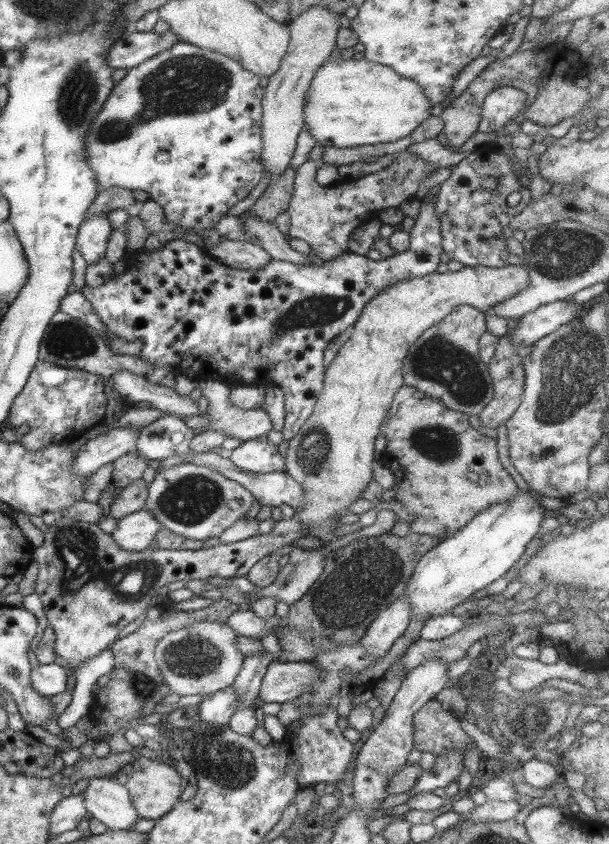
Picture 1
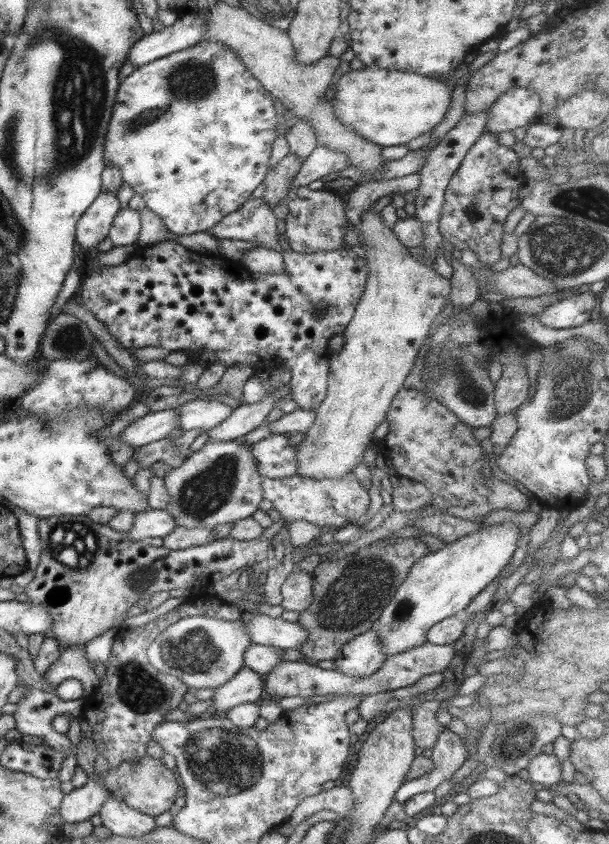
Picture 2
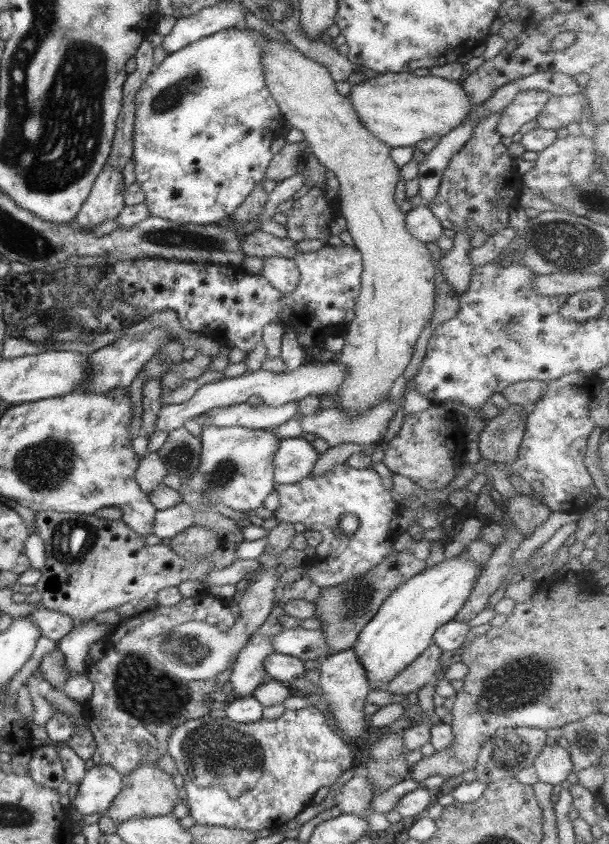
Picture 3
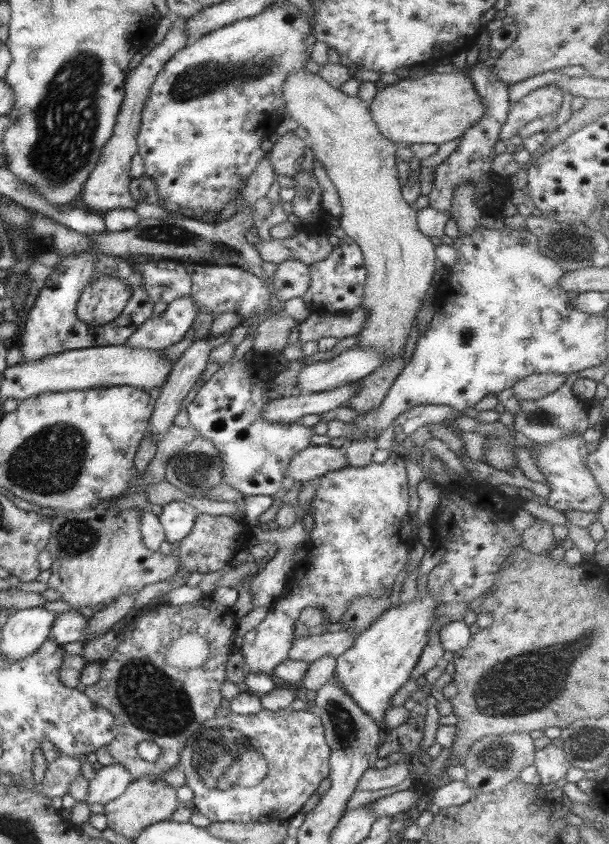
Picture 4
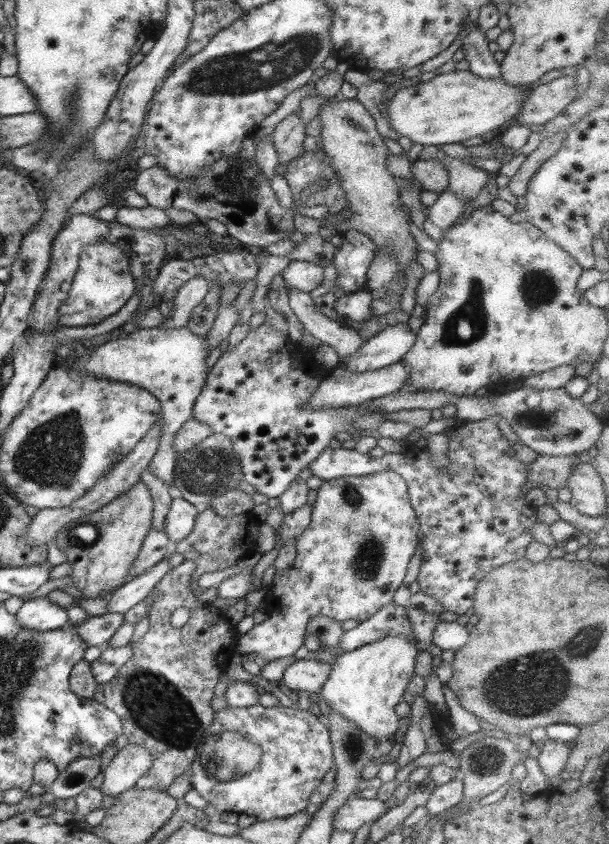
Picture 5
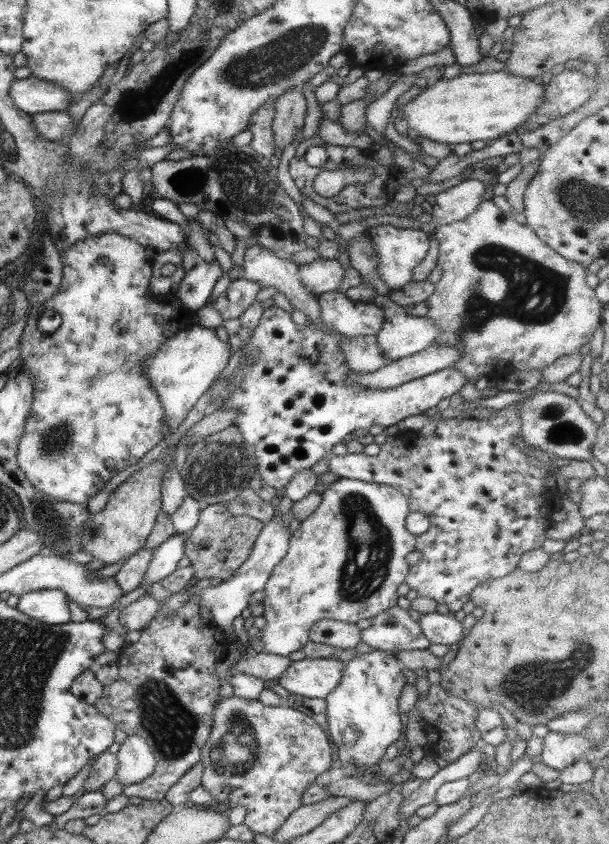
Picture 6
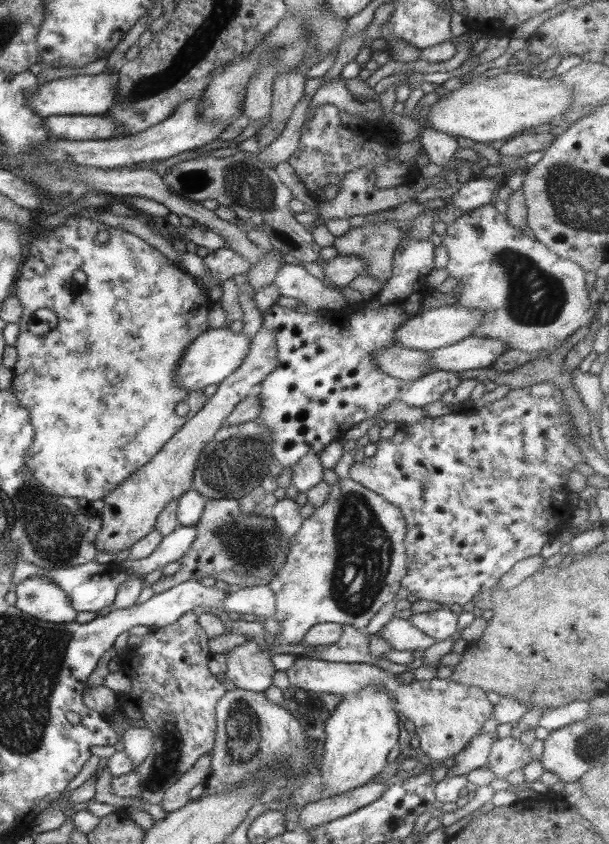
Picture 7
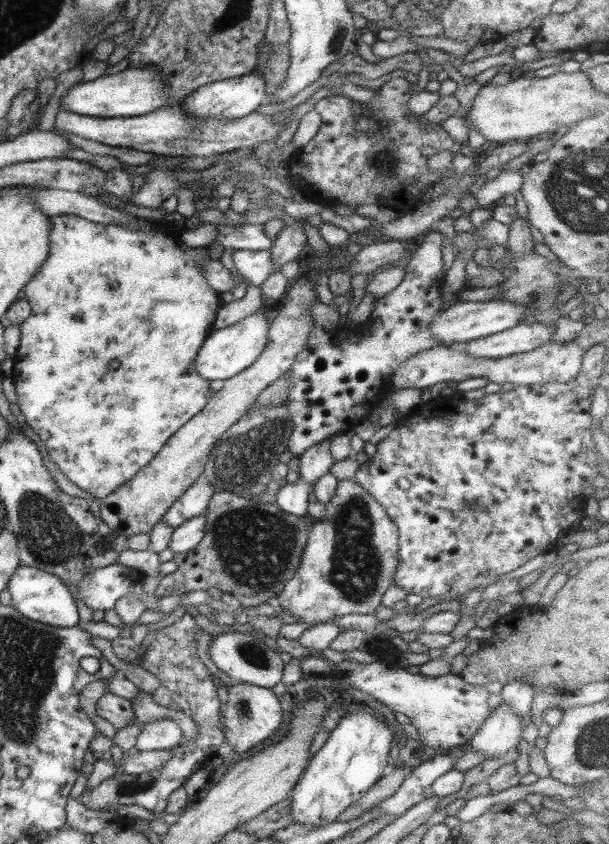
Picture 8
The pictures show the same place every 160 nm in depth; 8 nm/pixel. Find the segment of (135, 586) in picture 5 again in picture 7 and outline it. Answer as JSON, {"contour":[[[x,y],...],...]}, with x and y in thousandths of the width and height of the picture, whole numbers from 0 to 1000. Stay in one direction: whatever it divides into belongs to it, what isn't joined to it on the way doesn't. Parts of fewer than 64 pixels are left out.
{"contour":[[[294,623],[284,630],[264,639],[255,652],[228,664],[205,662],[190,668],[195,675],[205,677],[210,681],[220,680],[233,685],[256,673],[264,673],[276,666],[291,665],[307,654],[314,643],[322,636],[322,623]]]}

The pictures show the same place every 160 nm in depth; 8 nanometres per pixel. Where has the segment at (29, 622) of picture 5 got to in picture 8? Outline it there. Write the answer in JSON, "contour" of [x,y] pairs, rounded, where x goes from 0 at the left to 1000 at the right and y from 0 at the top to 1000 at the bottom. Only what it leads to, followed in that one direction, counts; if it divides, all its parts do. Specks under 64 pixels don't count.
{"contour":[[[30,671],[10,692],[8,698],[18,707],[16,719],[39,732],[95,744],[117,744],[130,739],[120,706],[99,685],[53,671]]]}

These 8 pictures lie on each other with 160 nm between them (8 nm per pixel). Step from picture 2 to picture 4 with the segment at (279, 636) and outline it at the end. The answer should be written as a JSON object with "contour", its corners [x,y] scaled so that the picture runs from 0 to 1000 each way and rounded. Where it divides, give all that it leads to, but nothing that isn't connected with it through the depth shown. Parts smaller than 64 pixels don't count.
{"contour":[[[562,745],[527,751],[521,746],[501,756],[486,756],[475,769],[471,781],[514,784],[527,776],[555,778],[576,768],[588,751]]]}

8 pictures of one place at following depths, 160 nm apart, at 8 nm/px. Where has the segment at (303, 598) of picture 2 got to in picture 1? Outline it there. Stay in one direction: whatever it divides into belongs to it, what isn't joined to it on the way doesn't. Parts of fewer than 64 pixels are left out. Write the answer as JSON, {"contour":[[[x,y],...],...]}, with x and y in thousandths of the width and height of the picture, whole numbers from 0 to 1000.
{"contour":[[[854,312],[851,314],[833,314],[824,315],[819,318],[806,318],[806,316],[795,316],[795,315],[772,315],[772,316],[760,316],[759,319],[754,319],[752,321],[732,321],[729,323],[708,323],[700,325],[693,328],[675,328],[667,331],[658,331],[657,333],[649,333],[647,335],[642,335],[635,338],[629,344],[624,344],[621,347],[616,347],[616,351],[609,353],[599,363],[596,363],[596,367],[589,371],[589,377],[583,379],[583,384],[576,386],[576,398],[560,408],[560,412],[557,412],[557,416],[553,419],[550,419],[550,424],[544,427],[544,430],[537,434],[537,436],[532,436],[532,448],[530,448],[530,461],[527,464],[527,468],[519,473],[519,477],[516,479],[516,485],[511,487],[511,491],[504,494],[504,498],[493,505],[493,508],[486,511],[484,517],[475,521],[475,530],[471,531],[471,538],[468,538],[466,543],[466,555],[465,557],[484,570],[489,571],[494,575],[494,578],[499,581],[499,590],[496,590],[496,600],[489,602],[489,604],[484,604],[483,611],[488,617],[499,621],[499,635],[521,635],[525,640],[525,648],[521,652],[507,652],[507,650],[498,650],[498,649],[486,649],[478,655],[471,656],[473,662],[470,668],[463,671],[463,673],[458,673],[456,680],[452,685],[452,687],[442,692],[440,694],[435,694],[433,697],[419,697],[415,694],[415,706],[414,709],[429,709],[432,706],[445,706],[445,709],[452,709],[458,713],[468,713],[468,716],[476,717],[483,713],[491,712],[498,707],[498,705],[502,705],[504,699],[507,695],[512,694],[512,692],[521,687],[521,684],[527,680],[529,671],[530,671],[530,662],[532,659],[537,656],[537,653],[527,654],[527,648],[539,645],[544,640],[550,640],[552,635],[547,633],[548,627],[558,622],[560,618],[568,616],[565,613],[560,616],[550,616],[544,620],[544,614],[550,611],[555,607],[565,605],[565,603],[580,595],[580,592],[586,592],[591,590],[591,585],[594,582],[594,578],[609,569],[609,552],[611,549],[617,546],[616,538],[614,538],[614,519],[624,514],[624,505],[629,500],[629,496],[632,495],[632,492],[635,491],[635,487],[639,486],[639,482],[642,481],[645,469],[657,462],[658,459],[663,457],[662,455],[662,425],[665,425],[665,421],[668,421],[668,415],[673,412],[675,409],[680,409],[681,403],[693,396],[695,392],[701,391],[701,389],[706,389],[708,386],[713,386],[718,382],[724,382],[747,363],[757,363],[757,361],[768,361],[775,365],[780,365],[782,367],[787,367],[790,371],[796,370],[798,367],[803,367],[803,365],[810,364],[810,360],[814,360],[816,358],[823,358],[826,355],[833,355],[834,353],[839,353],[842,348],[849,348],[851,346],[856,346],[860,341],[865,341],[865,338],[869,336],[869,328],[867,328],[867,316]]]}

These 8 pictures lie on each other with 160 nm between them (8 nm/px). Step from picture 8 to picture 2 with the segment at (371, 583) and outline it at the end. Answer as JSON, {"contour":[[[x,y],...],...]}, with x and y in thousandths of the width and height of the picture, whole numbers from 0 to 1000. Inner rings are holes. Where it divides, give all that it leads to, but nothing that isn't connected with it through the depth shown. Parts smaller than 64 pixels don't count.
{"contour":[[[576,558],[552,568],[501,566],[488,562],[471,566],[430,565],[429,581],[432,590],[445,595],[447,602],[458,607],[460,616],[468,621],[498,616],[521,624],[540,623],[550,629],[571,617],[591,624],[608,615],[599,609],[606,600],[604,578],[598,577]],[[399,787],[369,810],[351,816],[342,844],[368,850],[379,838],[427,828],[432,818],[430,801]]]}

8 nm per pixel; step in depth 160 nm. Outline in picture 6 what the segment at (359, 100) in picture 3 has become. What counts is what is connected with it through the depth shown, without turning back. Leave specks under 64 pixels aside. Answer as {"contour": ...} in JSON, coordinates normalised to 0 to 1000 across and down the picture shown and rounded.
{"contour":[[[831,83],[800,86],[754,88],[741,94],[721,92],[709,103],[698,103],[693,110],[657,127],[665,137],[668,152],[681,154],[688,164],[698,162],[724,171],[772,169],[791,166],[800,169],[823,164],[839,155],[852,154],[854,148],[872,142],[890,122],[895,109],[893,101],[878,100],[874,94],[846,90]]]}

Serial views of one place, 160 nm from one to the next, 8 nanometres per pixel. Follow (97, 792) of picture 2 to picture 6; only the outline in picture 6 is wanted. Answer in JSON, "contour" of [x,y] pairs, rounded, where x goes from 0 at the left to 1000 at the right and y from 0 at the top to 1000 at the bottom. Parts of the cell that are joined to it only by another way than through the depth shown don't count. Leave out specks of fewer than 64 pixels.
{"contour":[[[207,872],[189,896],[194,909],[187,922],[199,931],[233,925],[251,915],[253,896],[230,872]]]}

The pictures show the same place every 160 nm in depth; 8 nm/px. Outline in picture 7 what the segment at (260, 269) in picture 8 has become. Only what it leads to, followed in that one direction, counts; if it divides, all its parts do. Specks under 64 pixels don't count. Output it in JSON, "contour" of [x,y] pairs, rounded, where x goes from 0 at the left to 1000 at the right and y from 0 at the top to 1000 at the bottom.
{"contour":[[[373,291],[345,297],[332,307],[338,315],[338,326],[363,335],[373,329],[381,329],[386,325],[404,325],[415,314]]]}

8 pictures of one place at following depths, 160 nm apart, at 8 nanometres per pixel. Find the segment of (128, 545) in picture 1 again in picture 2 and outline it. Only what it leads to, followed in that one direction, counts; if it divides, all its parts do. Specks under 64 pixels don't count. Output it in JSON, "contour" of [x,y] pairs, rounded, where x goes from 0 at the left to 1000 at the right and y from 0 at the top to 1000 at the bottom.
{"contour":[[[241,603],[222,609],[217,624],[210,627],[210,636],[218,640],[232,639],[241,641],[246,637],[268,637],[274,635],[292,621],[287,613],[271,603]]]}

